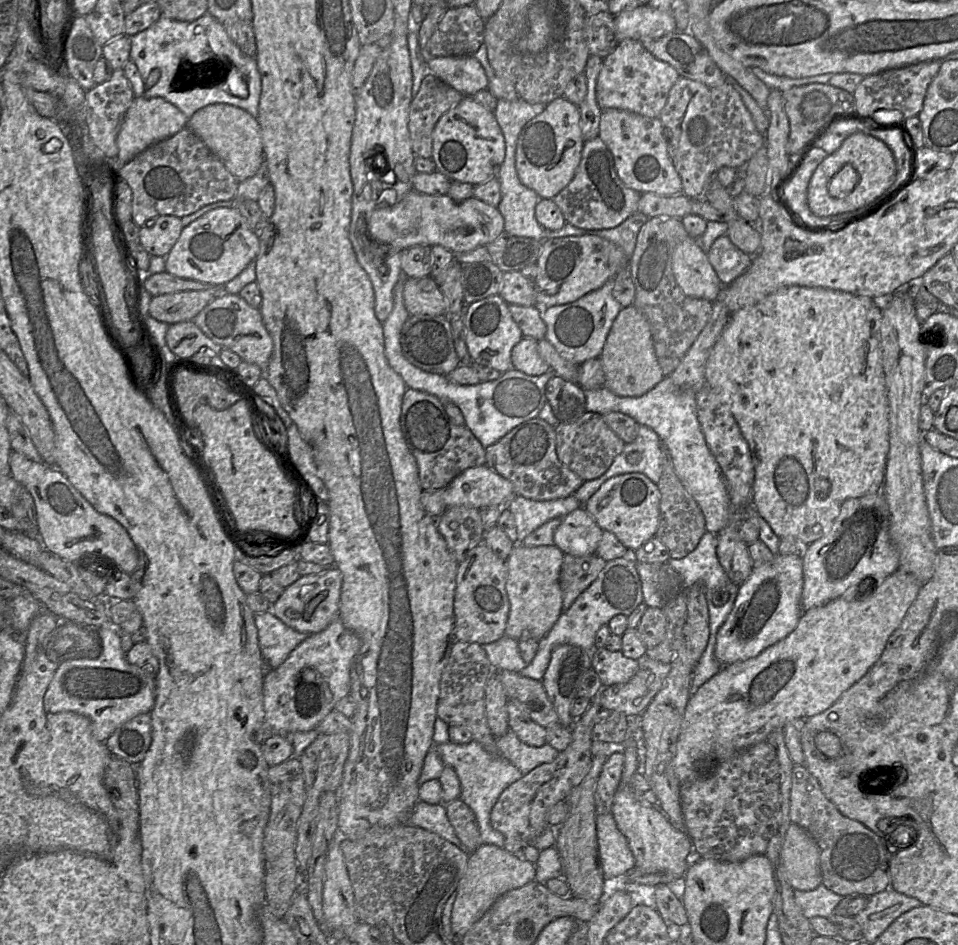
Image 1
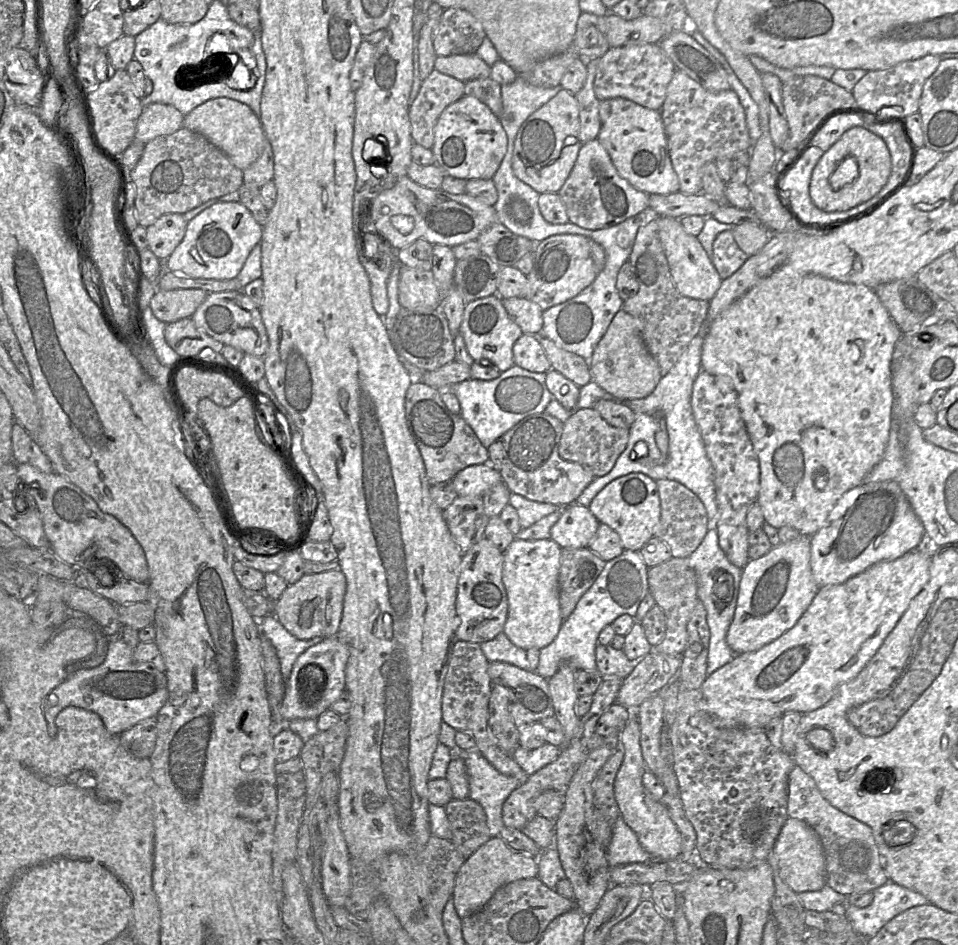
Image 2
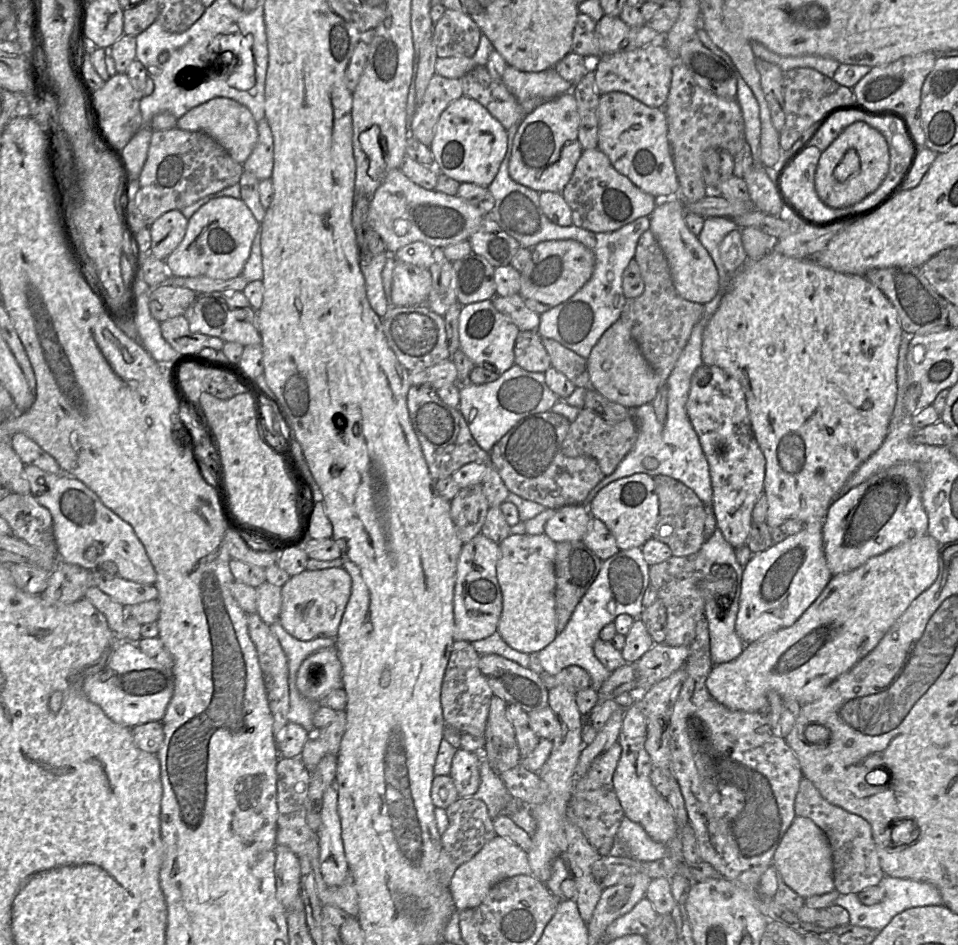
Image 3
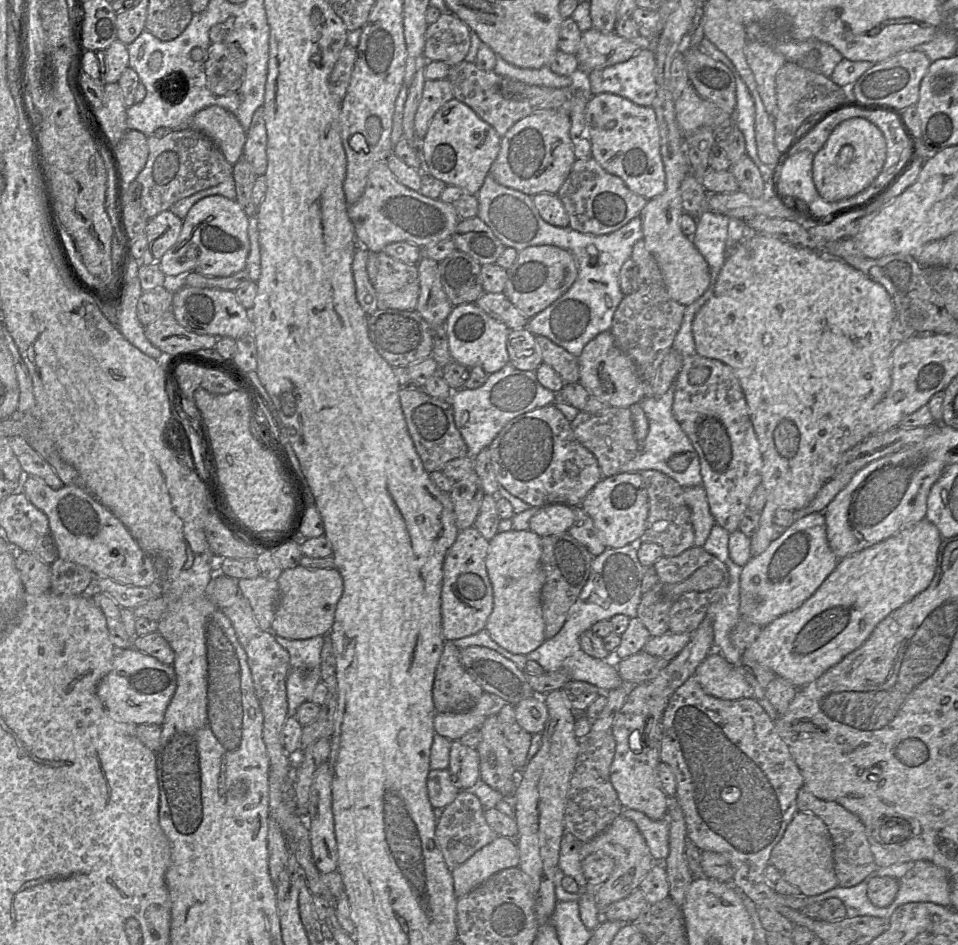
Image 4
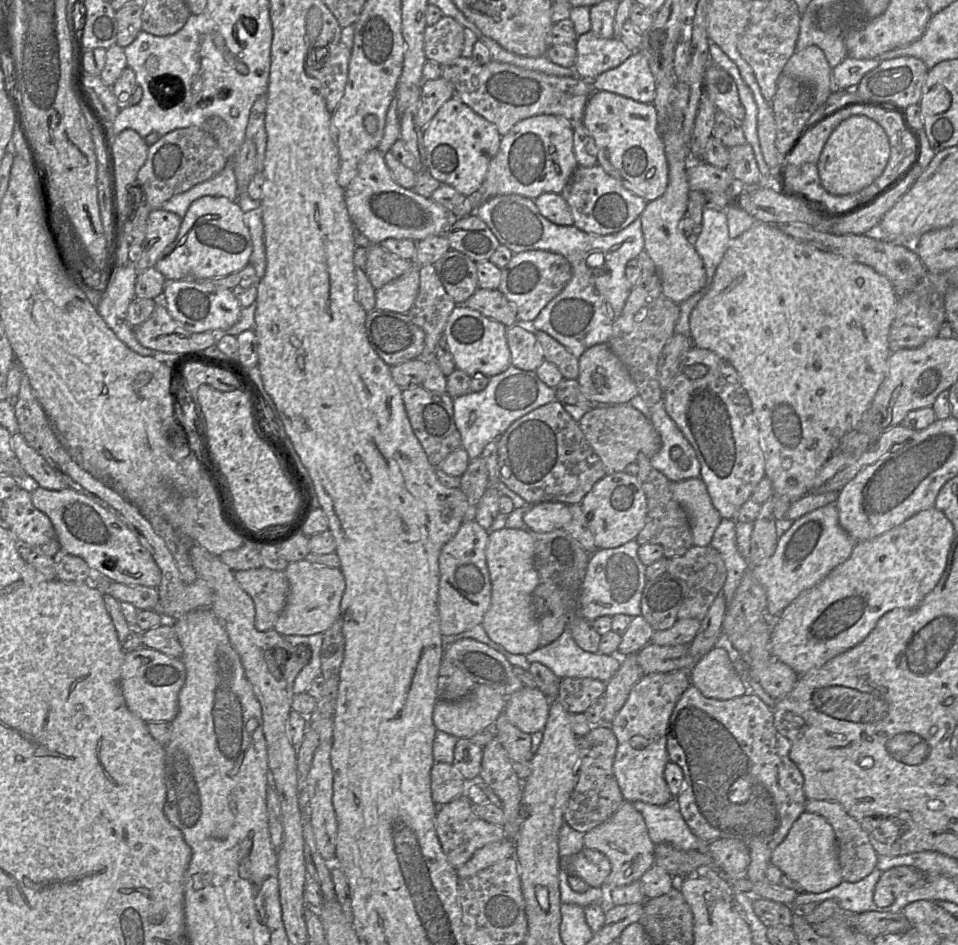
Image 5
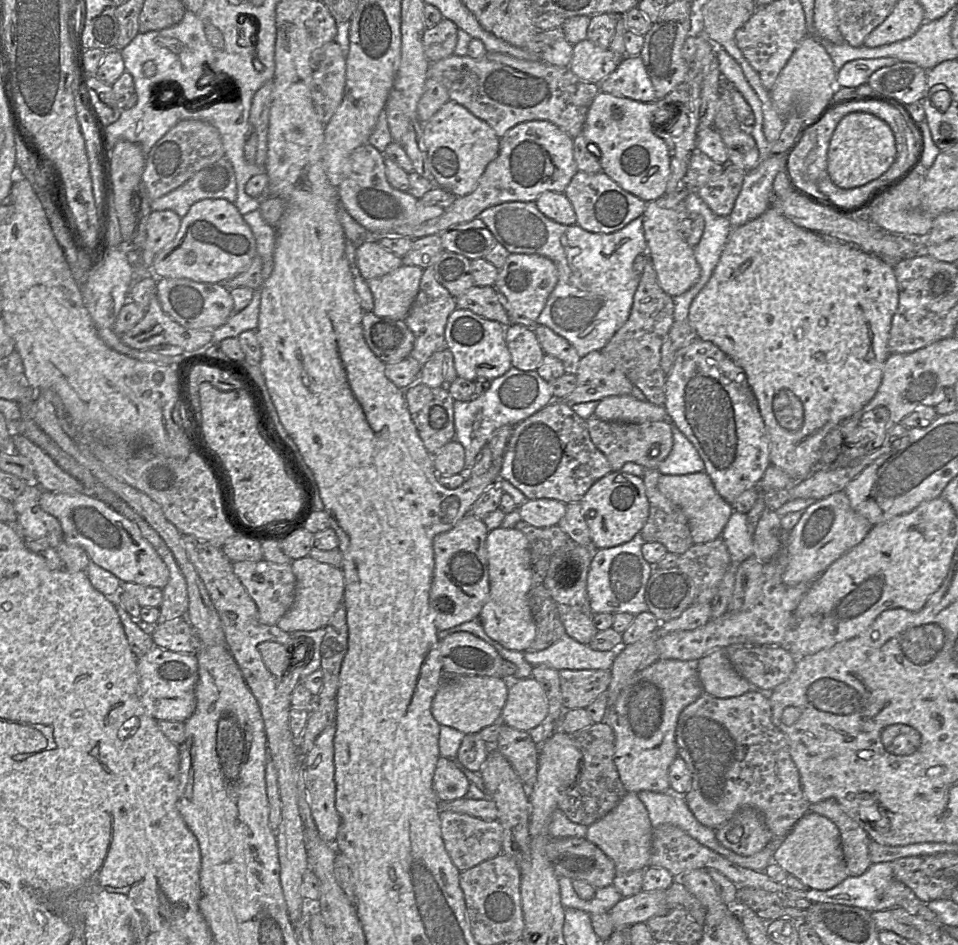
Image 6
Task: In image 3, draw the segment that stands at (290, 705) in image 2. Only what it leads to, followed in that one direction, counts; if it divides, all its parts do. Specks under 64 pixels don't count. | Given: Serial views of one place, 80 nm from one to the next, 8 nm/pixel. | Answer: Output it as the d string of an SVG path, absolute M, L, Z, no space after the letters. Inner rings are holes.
M335 646L307 657L297 672L297 688L310 701L323 701L333 690L342 687L342 665Z

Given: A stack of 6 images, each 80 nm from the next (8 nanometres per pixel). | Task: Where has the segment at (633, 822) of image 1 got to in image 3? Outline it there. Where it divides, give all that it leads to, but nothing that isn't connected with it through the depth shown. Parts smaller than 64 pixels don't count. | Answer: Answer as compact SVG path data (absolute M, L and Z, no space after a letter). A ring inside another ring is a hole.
M635 698L625 709L617 741L622 751L612 777L612 783L623 808L624 816L640 824L653 840L667 844L675 836L677 824L667 798L663 797L651 782L650 773L654 767L645 749L646 734L646 717L639 708L639 699Z

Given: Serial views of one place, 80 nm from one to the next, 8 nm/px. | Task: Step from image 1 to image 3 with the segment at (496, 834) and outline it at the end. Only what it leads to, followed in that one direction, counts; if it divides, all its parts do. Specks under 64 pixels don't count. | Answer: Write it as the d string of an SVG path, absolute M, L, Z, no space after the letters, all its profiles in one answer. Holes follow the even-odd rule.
M483 759L480 762L479 775L480 783L473 797L485 803L488 814L493 820L498 815L505 813L505 807L510 801L511 795L500 774L495 772Z

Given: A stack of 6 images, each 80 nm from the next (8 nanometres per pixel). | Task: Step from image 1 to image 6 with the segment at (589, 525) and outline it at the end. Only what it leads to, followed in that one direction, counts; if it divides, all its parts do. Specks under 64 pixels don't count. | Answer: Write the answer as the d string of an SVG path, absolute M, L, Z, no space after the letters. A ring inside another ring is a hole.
M554 499L526 500L518 507L521 520L536 528L556 526L564 517L566 504Z

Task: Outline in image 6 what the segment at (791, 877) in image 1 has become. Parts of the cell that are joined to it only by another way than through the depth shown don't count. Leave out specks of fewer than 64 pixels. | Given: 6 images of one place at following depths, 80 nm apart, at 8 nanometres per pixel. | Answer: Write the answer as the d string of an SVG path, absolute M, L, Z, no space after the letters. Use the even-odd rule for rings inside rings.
M811 811L786 835L774 852L773 863L815 890L829 890L849 876L837 825L827 817Z

